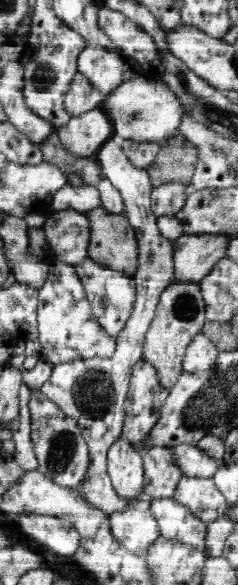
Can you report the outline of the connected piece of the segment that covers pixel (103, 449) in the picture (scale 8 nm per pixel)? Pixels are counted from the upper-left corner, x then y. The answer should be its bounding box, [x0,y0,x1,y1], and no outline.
[40,137,173,515]

